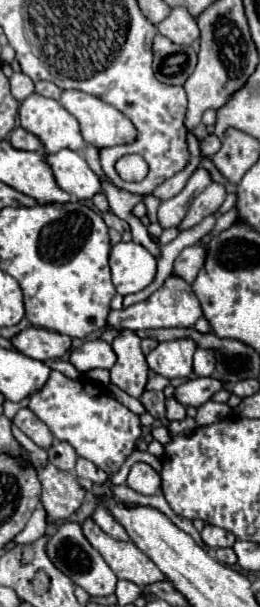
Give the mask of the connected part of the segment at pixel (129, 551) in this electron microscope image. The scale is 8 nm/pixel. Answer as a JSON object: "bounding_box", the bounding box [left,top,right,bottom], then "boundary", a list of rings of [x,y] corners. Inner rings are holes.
{"bounding_box":[82,518,164,586],"boundary":[[[86,518],[82,522],[82,532],[120,580],[130,580],[138,586],[164,580],[164,574],[142,550],[138,550],[132,542],[114,540],[102,532],[102,528],[92,518]]]}

